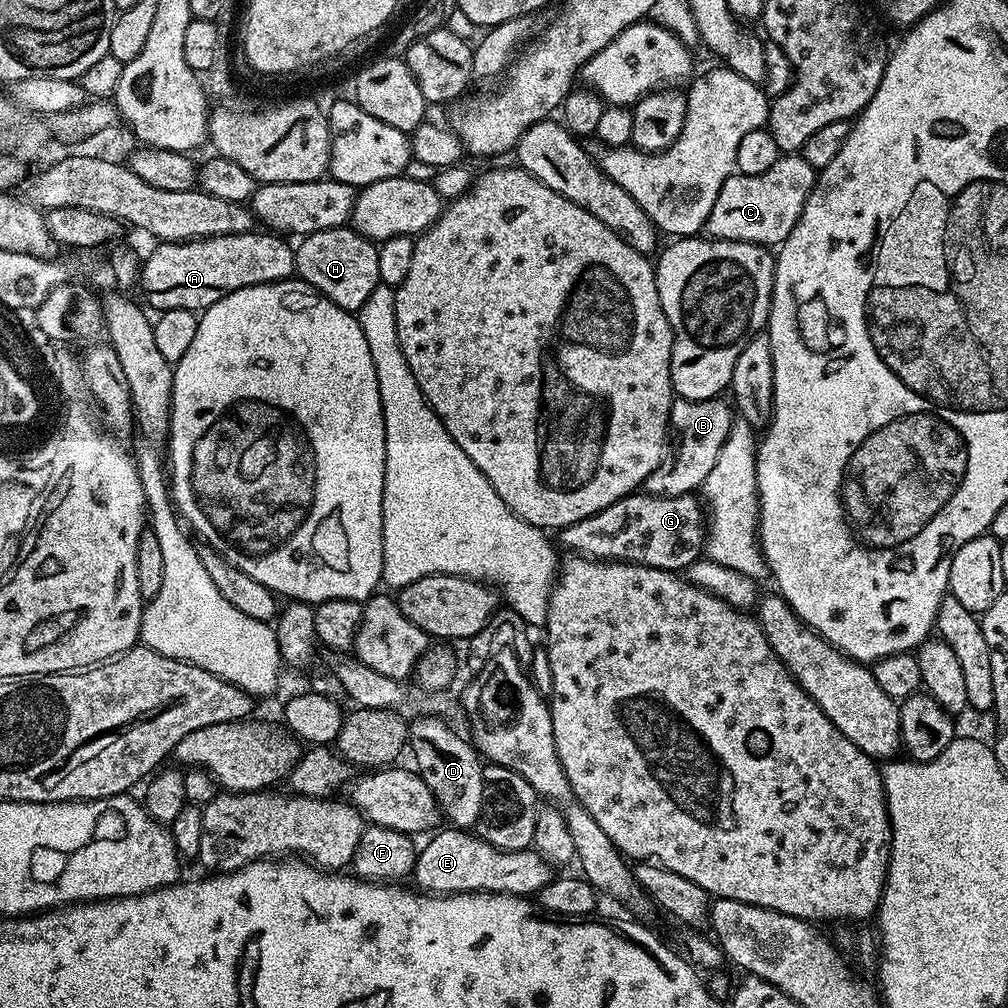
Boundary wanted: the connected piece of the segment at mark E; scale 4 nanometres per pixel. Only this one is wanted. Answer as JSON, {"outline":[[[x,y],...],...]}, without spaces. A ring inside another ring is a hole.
{"outline":[[[451,826],[433,831],[427,840],[428,845],[417,851],[414,869],[415,887],[425,894],[497,892],[528,898],[540,893],[554,878],[553,865],[543,860],[532,848],[503,852],[490,846],[490,842],[480,835]]]}

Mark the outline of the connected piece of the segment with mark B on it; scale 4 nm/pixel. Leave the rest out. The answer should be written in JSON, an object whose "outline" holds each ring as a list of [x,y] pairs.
{"outline":[[[673,399],[668,419],[671,436],[666,459],[644,479],[643,491],[654,496],[686,496],[703,489],[710,470],[714,470],[714,462],[718,462],[718,454],[722,454],[733,419],[734,408],[727,399]]]}

